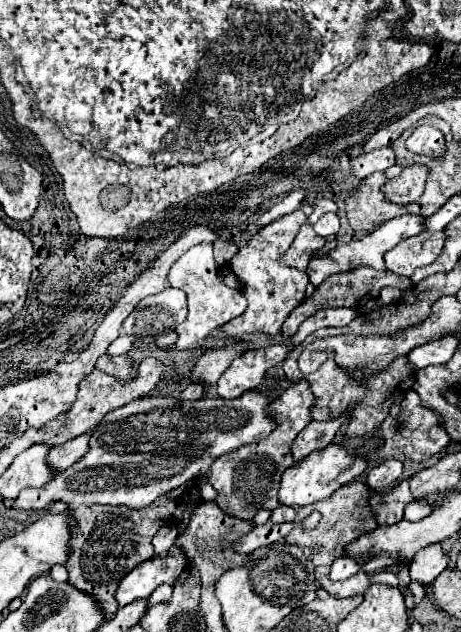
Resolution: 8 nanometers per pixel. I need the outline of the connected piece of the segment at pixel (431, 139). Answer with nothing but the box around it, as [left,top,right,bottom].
[405,126,445,160]

